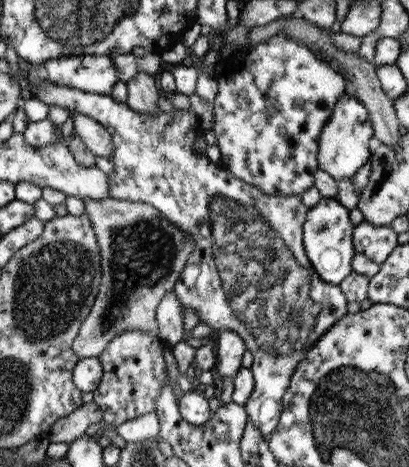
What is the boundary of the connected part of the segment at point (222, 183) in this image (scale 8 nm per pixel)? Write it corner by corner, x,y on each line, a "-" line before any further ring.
41,82
35,93
31,97
33,99
42,100
46,105
52,107
59,105
65,107
70,114
80,112
94,118
99,124
102,124
108,133
112,136
112,153
108,156
109,162
114,164
114,172
108,176
108,196
119,200
127,200
129,202
139,202
149,204
151,207
159,210
163,217
167,218
177,228
183,232
190,234
194,238
195,246
188,254
185,266
181,271
180,279
174,284
175,296
179,299
183,309
191,308
195,310
195,314
199,316
201,324
207,324
212,330
234,330
245,343
246,350
252,352
254,364
250,368
254,376
254,389
250,394
249,400
244,404
245,412
249,422
253,422
261,434
263,440
267,440
268,434
277,428
279,416
282,412
282,396
290,387
290,376
294,373
296,366
305,360
308,350
315,346
315,343
329,330
340,318
343,318
347,312
348,300
340,289
340,285
328,285
316,270
312,267
311,262
307,258
304,242
303,242
303,225
306,221
308,208
303,205
300,195
268,195
255,186
251,186
231,174
226,168
217,165
209,160
206,153
198,153
195,150
195,138
200,132
200,119
193,109
177,109
174,113
160,111
154,115
146,115
145,113
131,110
131,107
116,101
111,95
95,94
83,92
77,88
69,88
65,86
55,85
51,82

